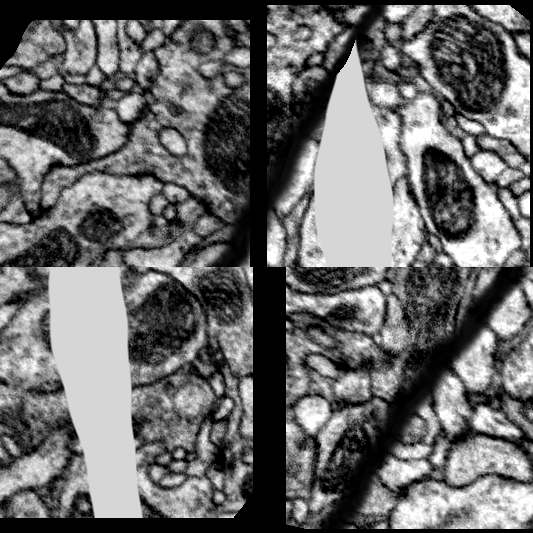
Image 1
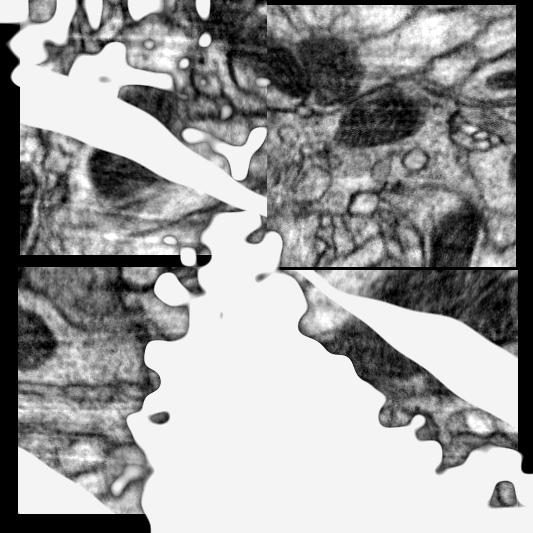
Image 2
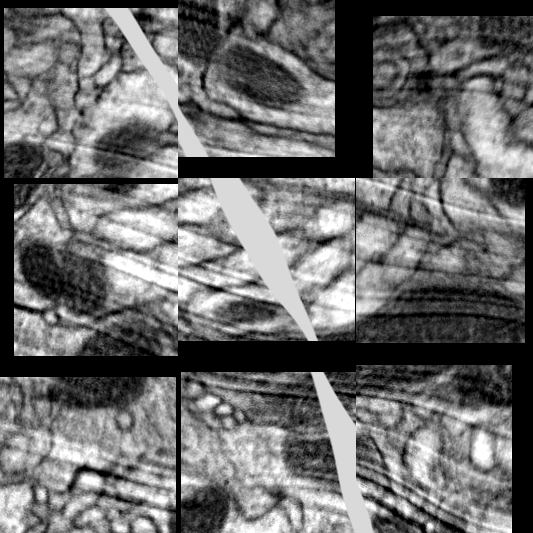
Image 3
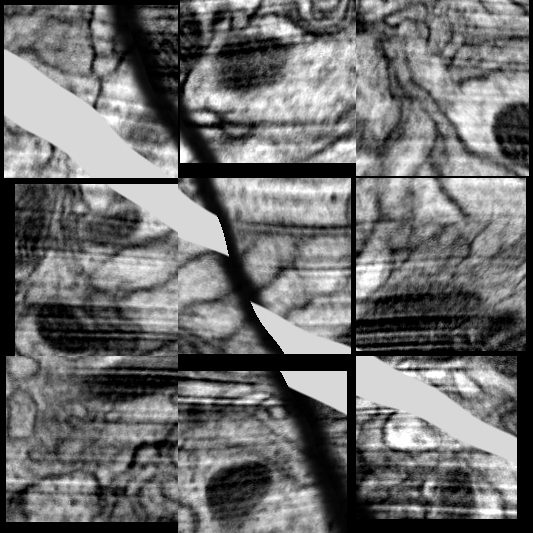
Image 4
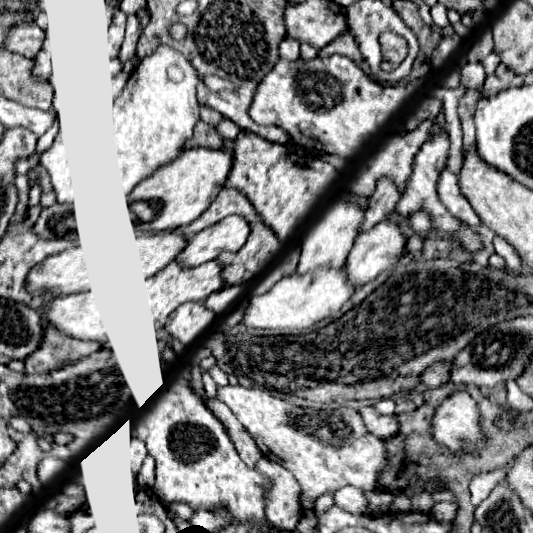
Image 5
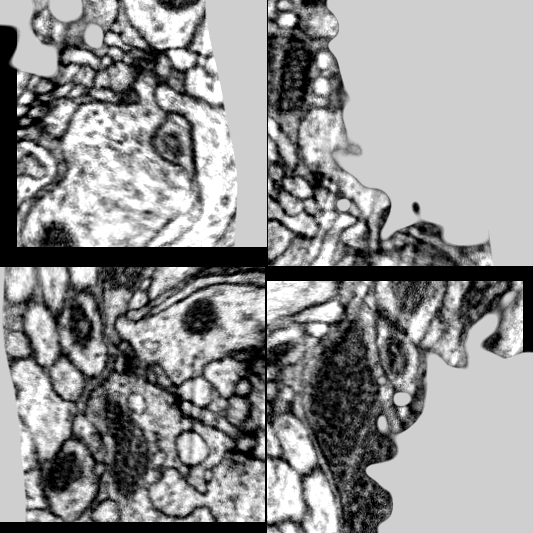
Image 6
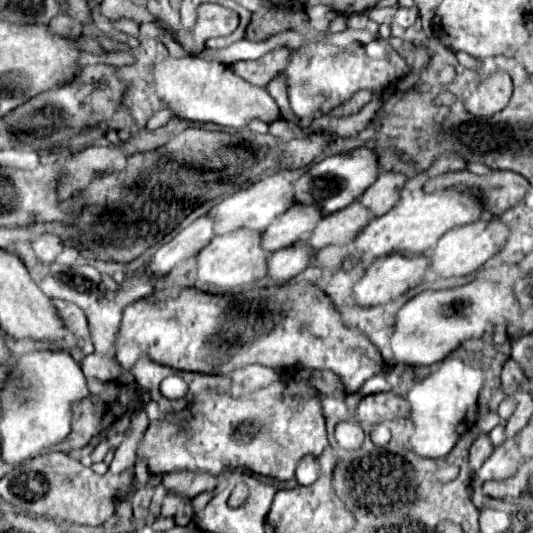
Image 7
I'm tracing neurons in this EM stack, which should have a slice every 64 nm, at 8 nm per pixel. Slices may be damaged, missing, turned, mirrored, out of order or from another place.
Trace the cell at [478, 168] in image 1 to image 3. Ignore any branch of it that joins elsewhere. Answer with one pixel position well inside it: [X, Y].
[70, 120]

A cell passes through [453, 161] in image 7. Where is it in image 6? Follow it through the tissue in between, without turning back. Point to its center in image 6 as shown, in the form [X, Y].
[83, 430]

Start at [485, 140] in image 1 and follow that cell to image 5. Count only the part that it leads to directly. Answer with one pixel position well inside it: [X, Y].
[13, 75]

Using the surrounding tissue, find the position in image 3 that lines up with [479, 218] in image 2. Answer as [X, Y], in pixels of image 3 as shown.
[226, 502]

